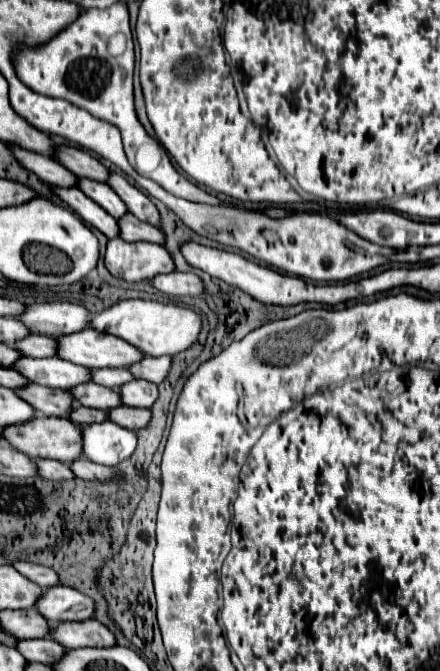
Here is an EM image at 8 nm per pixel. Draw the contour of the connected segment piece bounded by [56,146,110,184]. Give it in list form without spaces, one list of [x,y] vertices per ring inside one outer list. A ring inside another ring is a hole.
[[[58,146],[56,150],[56,160],[60,164],[64,164],[68,170],[72,170],[76,176],[82,178],[90,178],[96,182],[106,184],[110,170],[106,166],[102,166],[96,158],[92,158],[88,152],[72,148],[72,146]]]

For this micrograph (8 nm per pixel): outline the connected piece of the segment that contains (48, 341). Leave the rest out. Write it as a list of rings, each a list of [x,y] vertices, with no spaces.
[[[32,334],[32,336],[16,342],[16,350],[20,350],[24,356],[32,356],[32,358],[56,356],[56,338]]]

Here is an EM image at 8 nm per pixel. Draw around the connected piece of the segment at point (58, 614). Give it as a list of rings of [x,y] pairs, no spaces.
[[[54,586],[46,590],[36,608],[52,624],[84,622],[94,616],[94,600],[68,586]]]

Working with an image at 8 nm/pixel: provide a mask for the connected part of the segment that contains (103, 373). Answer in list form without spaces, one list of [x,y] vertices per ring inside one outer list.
[[[102,368],[102,370],[94,370],[92,378],[96,384],[108,386],[108,388],[120,388],[122,384],[134,380],[132,372],[128,368]]]

